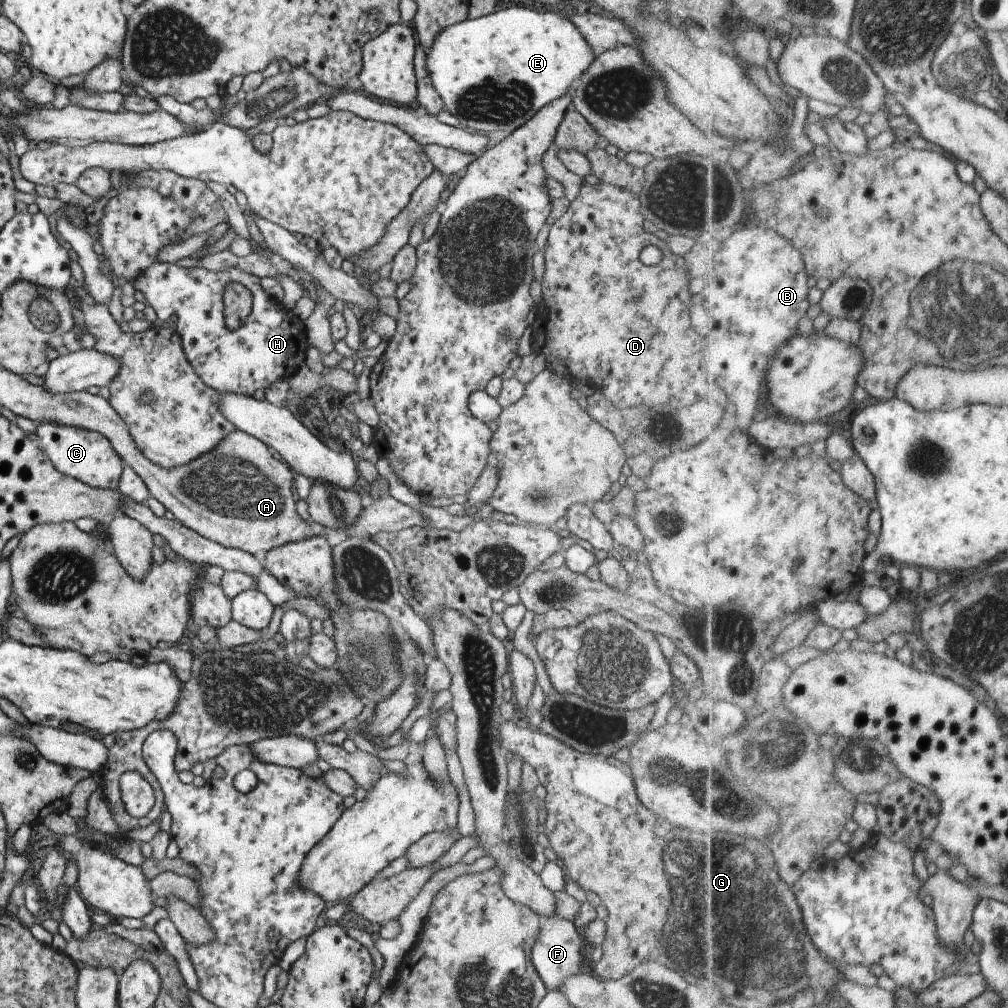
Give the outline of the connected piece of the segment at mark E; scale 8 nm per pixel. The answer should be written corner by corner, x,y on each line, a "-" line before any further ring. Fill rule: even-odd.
509,6
477,20
465,19
459,24
451,24
433,38
429,50
425,49
425,70
433,90
443,102
442,110
455,116
462,129
470,128
485,134
499,130
505,136
528,122
545,104
571,92
593,60
593,52
576,26
567,20
567,15
552,8
537,12
523,6

